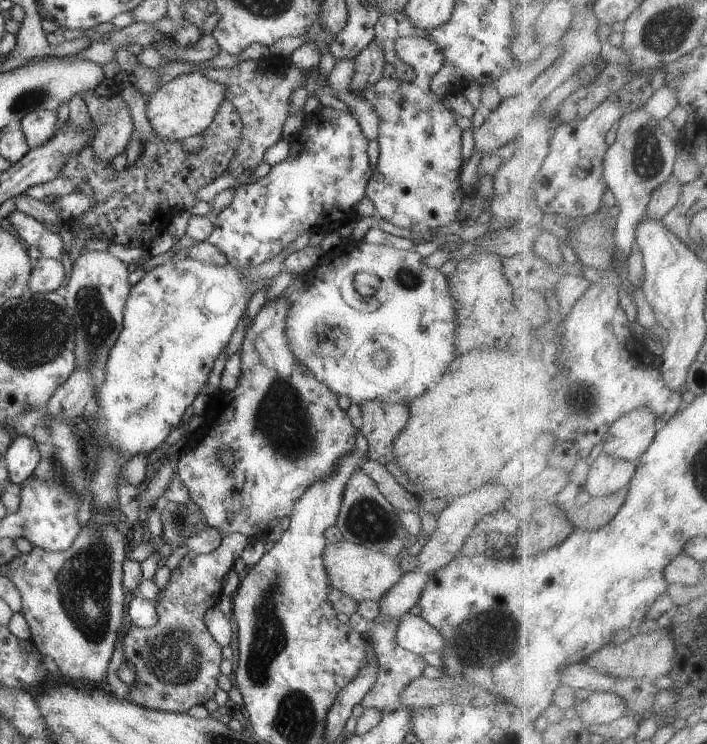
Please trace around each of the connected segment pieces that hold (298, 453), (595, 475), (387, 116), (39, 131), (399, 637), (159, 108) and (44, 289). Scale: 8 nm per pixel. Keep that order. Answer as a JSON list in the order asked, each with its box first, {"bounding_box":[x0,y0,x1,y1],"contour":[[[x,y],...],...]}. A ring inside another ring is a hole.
[{"bounding_box":[176,295,358,540],"contour":[[[283,295],[279,297],[266,301],[252,324],[246,328],[239,352],[242,374],[238,378],[238,386],[232,391],[220,390],[211,398],[206,425],[188,437],[187,444],[180,449],[176,464],[178,479],[202,510],[205,524],[218,530],[222,536],[237,533],[251,540],[268,532],[270,520],[290,518],[296,500],[300,500],[314,482],[324,478],[328,480],[336,472],[340,460],[357,449],[358,428],[352,425],[347,412],[339,406],[336,394],[318,382],[316,376],[300,364],[288,348],[286,318],[291,300]],[[222,448],[233,452],[232,466],[224,466],[216,458]]]},{"bounding_box":[587,451,639,498],"contour":[[[605,451],[593,462],[587,491],[591,497],[602,498],[629,487],[639,466],[632,460],[610,456]]]},{"bounding_box":[358,36,463,244],"contour":[[[400,36],[393,49],[414,70],[412,82],[382,78],[358,96],[370,103],[380,121],[380,156],[368,180],[367,197],[376,207],[378,219],[414,232],[415,244],[428,242],[435,228],[458,220],[463,195],[460,190],[462,130],[441,100],[430,91],[430,82],[444,66],[442,48],[422,36]]]},{"bounding_box":[20,110,58,150],"contour":[[[33,110],[20,120],[20,128],[30,150],[47,144],[56,132],[58,112],[56,110]]]},{"bounding_box":[395,613,446,657],"contour":[[[409,613],[406,616],[403,616],[400,619],[400,622],[398,622],[398,630],[396,630],[395,640],[401,648],[404,648],[416,655],[436,653],[442,657],[444,646],[446,646],[446,644],[444,644],[442,634],[438,632],[434,626],[427,624],[420,616],[414,616]]]},{"bounding_box":[146,72,225,143],"contour":[[[203,72],[182,74],[149,92],[146,99],[146,116],[154,128],[154,135],[164,140],[182,143],[186,138],[194,137],[209,129],[225,98],[224,84],[206,78]]]},{"bounding_box":[27,257,66,294],"contour":[[[41,257],[32,261],[27,294],[44,294],[56,291],[66,279],[65,268],[60,260]]]}]

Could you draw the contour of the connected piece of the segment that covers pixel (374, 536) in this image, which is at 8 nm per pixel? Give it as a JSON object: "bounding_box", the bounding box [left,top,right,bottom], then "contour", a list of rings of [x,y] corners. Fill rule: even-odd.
{"bounding_box":[335,470,416,558],"contour":[[[356,470],[346,482],[335,526],[340,530],[343,541],[378,550],[390,558],[397,558],[401,550],[416,542],[416,537],[410,536],[402,527],[397,509],[380,494],[376,482],[362,470]]]}

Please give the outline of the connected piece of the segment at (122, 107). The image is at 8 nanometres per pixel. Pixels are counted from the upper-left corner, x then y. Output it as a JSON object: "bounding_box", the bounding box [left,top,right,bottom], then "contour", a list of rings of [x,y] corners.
{"bounding_box":[80,90,133,164],"contour":[[[92,90],[80,94],[85,100],[88,115],[98,124],[96,140],[92,140],[94,158],[111,164],[112,160],[126,153],[133,132],[130,110],[119,94],[97,96]]]}

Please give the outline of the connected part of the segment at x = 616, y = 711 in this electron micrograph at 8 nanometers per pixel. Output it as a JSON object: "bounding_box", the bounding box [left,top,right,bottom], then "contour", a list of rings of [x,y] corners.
{"bounding_box":[576,692,628,724],"contour":[[[593,692],[587,700],[578,703],[576,710],[586,724],[610,724],[628,712],[626,702],[616,692]]]}

